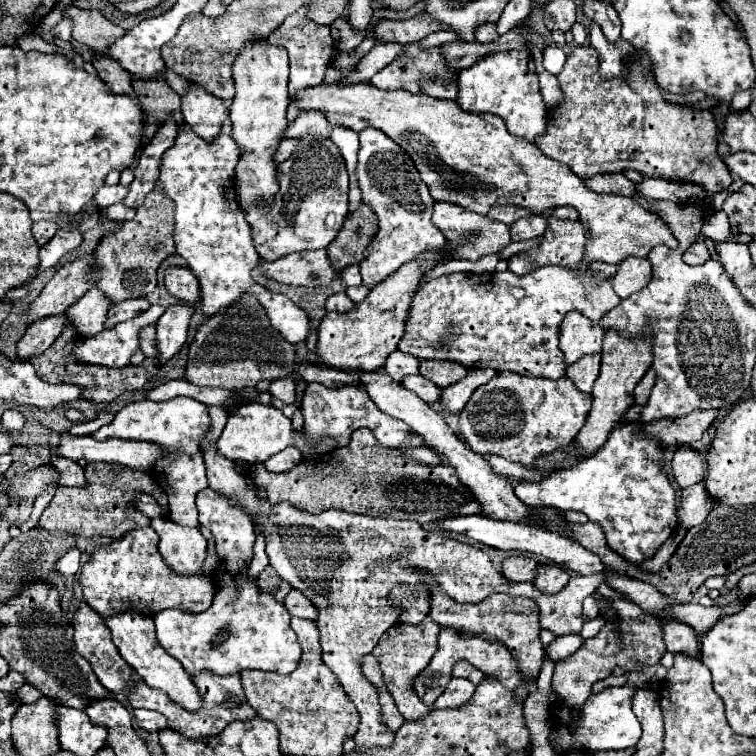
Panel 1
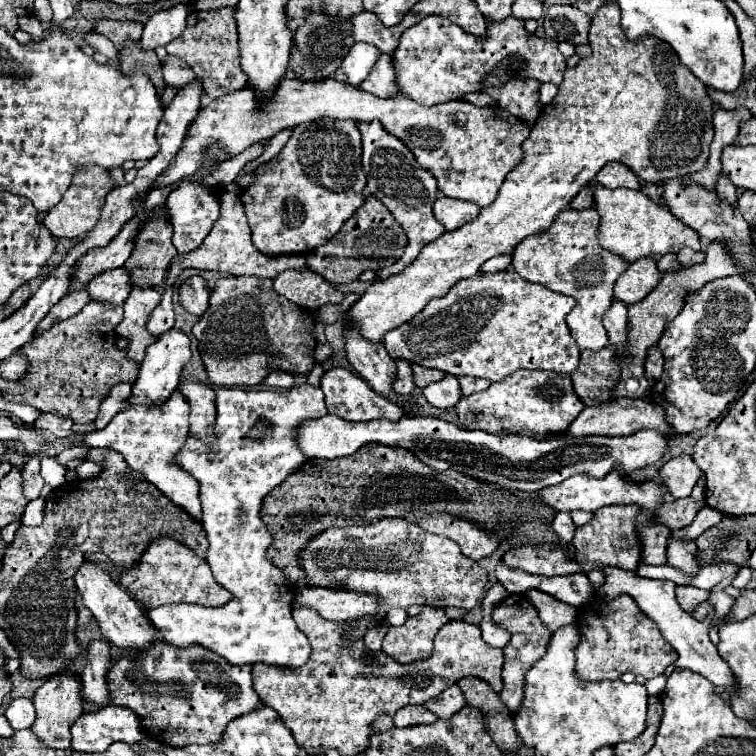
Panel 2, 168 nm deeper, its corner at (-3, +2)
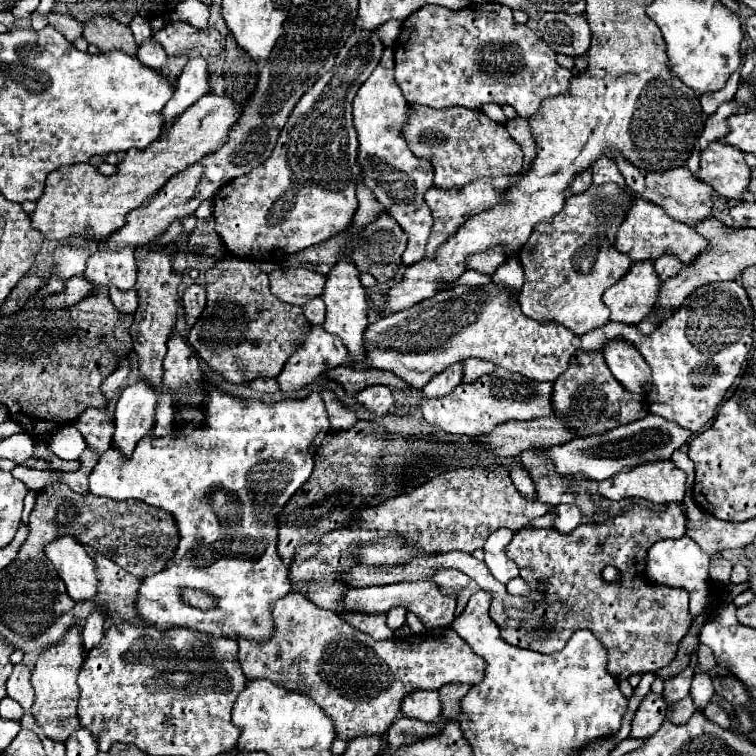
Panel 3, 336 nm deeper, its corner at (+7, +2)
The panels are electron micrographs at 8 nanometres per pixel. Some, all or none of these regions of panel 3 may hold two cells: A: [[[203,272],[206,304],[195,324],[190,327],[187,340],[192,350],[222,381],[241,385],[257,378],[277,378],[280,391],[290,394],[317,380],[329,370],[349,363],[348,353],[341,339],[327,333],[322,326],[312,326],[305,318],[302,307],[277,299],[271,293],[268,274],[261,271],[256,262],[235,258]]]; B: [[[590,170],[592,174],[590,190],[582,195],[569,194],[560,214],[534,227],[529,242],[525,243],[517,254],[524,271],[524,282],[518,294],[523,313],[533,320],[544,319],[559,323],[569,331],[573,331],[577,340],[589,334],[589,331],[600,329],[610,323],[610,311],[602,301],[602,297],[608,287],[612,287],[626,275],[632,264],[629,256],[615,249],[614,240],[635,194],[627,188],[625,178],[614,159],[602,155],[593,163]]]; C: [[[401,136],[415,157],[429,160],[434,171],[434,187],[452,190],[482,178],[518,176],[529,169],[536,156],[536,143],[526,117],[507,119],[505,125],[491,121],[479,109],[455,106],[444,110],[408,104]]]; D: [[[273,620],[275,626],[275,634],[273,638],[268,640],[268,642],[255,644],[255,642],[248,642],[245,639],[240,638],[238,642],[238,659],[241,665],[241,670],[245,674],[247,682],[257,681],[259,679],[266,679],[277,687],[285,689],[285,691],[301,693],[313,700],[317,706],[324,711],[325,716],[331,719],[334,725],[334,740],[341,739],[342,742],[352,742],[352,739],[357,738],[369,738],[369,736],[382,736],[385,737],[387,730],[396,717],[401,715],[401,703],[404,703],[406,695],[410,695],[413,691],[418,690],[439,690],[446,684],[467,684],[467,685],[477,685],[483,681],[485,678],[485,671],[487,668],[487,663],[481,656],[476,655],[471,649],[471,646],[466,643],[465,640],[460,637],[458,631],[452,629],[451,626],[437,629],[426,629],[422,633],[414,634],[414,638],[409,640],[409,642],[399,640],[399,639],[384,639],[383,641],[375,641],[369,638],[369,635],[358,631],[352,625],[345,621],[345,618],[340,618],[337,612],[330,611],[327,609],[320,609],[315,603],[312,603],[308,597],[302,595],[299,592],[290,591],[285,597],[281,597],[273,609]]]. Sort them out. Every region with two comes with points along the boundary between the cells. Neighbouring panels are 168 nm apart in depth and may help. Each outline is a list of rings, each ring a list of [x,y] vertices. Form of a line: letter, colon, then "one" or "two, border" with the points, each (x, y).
A: two, border (312, 326), (302, 345), (284, 363), (277, 377)
B: two, border (592, 185), (614, 183), (626, 188)
C: two, border (505, 125), (506, 130), (513, 136), (524, 154), (524, 162), (521, 166), (522, 171)
D: one

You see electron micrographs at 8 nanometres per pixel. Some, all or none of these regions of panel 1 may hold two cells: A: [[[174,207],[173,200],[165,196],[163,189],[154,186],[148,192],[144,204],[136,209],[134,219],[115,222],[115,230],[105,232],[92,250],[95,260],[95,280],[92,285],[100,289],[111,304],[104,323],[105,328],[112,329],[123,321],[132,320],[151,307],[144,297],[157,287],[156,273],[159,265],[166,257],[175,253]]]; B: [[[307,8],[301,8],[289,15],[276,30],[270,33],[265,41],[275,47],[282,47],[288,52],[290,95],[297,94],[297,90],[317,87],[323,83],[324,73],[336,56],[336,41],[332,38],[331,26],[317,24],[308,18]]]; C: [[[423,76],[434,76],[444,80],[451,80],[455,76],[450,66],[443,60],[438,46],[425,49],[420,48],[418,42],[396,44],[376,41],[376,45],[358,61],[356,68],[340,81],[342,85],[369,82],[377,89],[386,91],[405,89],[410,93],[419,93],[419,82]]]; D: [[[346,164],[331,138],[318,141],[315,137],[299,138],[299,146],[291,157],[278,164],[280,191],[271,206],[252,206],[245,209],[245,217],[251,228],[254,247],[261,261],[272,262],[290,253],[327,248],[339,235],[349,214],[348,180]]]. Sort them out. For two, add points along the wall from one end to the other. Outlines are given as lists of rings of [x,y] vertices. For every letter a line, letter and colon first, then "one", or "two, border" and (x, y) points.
A: two, border (143, 298), (127, 298), (111, 304)
B: one
C: two, border (405, 44), (404, 50), (400, 55), (381, 67), (369, 81)
D: one

